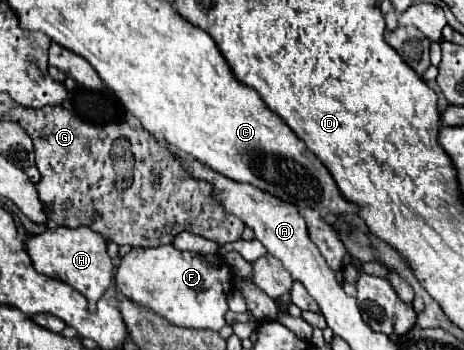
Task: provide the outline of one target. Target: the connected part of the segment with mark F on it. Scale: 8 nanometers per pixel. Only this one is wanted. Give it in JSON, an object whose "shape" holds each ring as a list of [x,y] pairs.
{"shape":[[[173,244],[157,248],[133,248],[119,264],[115,282],[133,302],[155,310],[175,326],[211,328],[225,326],[227,296],[233,290],[233,274],[219,254],[181,252]]]}

